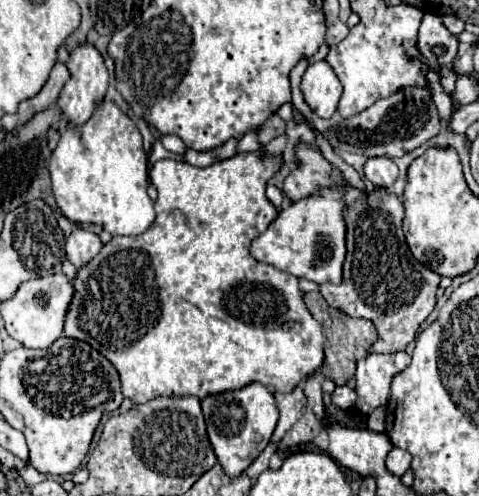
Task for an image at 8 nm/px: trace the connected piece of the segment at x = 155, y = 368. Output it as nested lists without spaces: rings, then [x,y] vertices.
[[[263,145],[257,151],[251,153],[237,153],[231,159],[215,161],[209,167],[193,167],[183,161],[175,159],[163,159],[157,161],[149,169],[149,179],[157,187],[157,201],[155,211],[157,219],[153,225],[137,235],[137,237],[113,237],[107,245],[103,245],[101,253],[87,263],[83,269],[79,269],[77,277],[73,279],[75,285],[75,297],[69,305],[67,321],[65,321],[65,335],[73,339],[87,341],[91,347],[101,349],[101,353],[115,365],[121,377],[121,389],[123,397],[129,397],[133,403],[147,403],[155,397],[197,397],[203,399],[207,395],[225,393],[231,389],[241,389],[249,383],[261,383],[265,387],[273,387],[277,393],[291,393],[299,383],[303,383],[309,375],[317,373],[323,365],[323,343],[325,335],[321,325],[311,317],[309,309],[303,303],[303,293],[299,289],[299,279],[295,275],[283,273],[271,265],[259,263],[249,255],[251,241],[269,227],[269,223],[277,217],[277,209],[267,201],[265,197],[265,185],[267,181],[281,169],[283,157],[281,155],[267,155]]]

